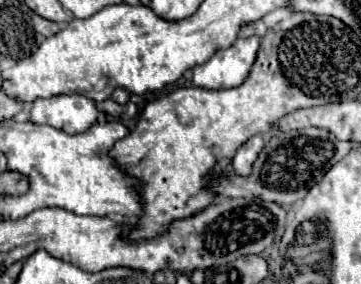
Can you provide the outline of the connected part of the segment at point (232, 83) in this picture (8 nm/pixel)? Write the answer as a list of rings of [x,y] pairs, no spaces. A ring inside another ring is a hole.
[[[257,35],[237,37],[231,47],[217,51],[209,61],[193,67],[193,85],[203,89],[233,89],[241,85],[255,63],[259,41]]]

